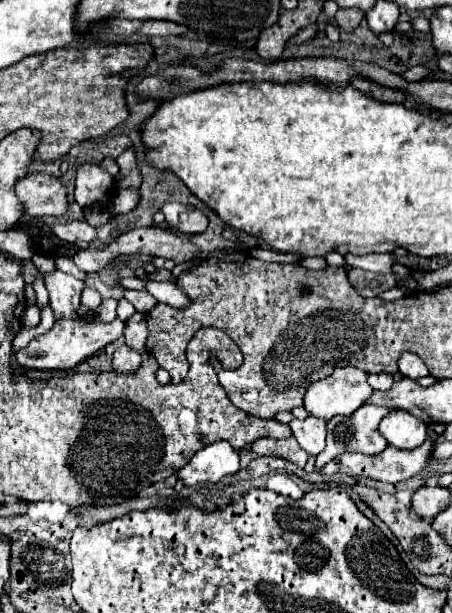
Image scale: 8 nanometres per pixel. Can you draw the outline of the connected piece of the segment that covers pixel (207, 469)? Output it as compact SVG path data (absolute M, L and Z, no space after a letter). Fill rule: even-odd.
M221 440L199 450L181 470L177 478L185 486L197 486L201 482L219 482L223 476L235 474L239 470L239 452L231 448L229 442Z

